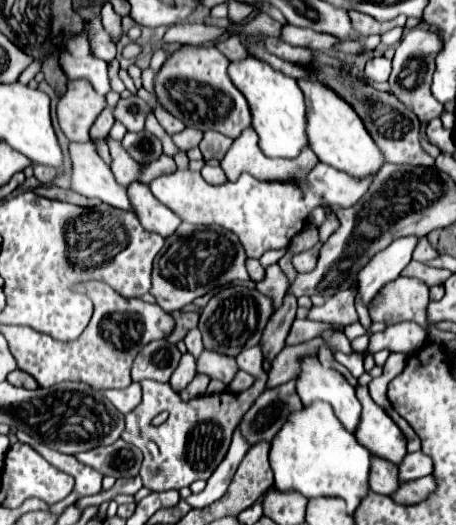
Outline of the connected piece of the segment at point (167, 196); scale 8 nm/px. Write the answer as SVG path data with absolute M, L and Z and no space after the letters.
M319 162L311 170L311 174L305 178L305 182L301 182L301 184L293 184L293 182L261 182L261 180L255 180L253 176L249 176L249 174L243 174L237 182L225 182L221 186L213 186L213 184L205 182L199 172L177 170L175 174L161 176L161 178L153 180L149 184L149 188L151 188L153 196L161 204L171 208L177 216L181 216L183 222L203 224L203 226L217 224L217 226L221 226L225 230L231 230L233 234L239 236L239 240L241 240L241 244L243 244L243 248L247 252L247 258L261 258L261 254L267 252L267 250L287 248L289 242L303 230L309 212L313 208L317 208L321 202L327 202L331 208L349 208L367 192L371 180L373 180L373 176L369 176L369 180L353 180L353 176Z

